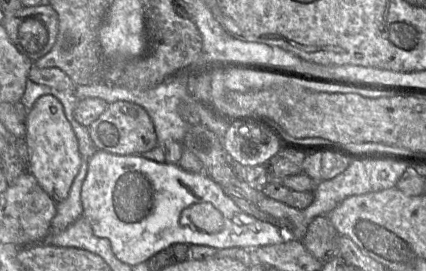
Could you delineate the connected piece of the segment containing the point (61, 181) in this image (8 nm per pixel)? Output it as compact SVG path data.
M43 95L28 110L25 140L31 153L28 171L55 203L64 201L81 167L82 155L64 107L56 97Z

